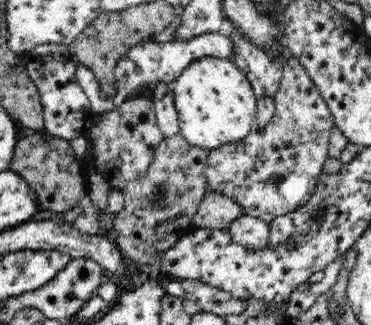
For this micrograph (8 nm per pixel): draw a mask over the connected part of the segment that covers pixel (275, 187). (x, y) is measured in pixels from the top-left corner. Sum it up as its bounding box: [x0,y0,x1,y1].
[206,56,334,224]

